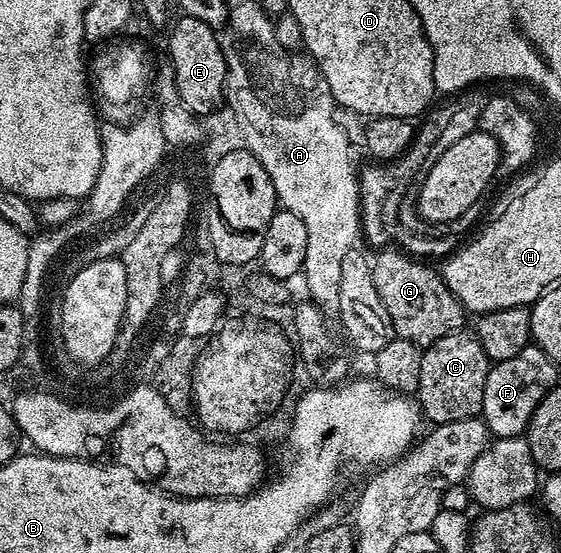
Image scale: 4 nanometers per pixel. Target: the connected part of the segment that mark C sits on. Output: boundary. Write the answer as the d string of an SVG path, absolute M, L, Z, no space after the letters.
M456 330L437 338L423 348L421 358L421 382L417 393L419 411L431 419L432 425L445 422L461 422L465 418L476 418L482 413L485 398L485 378L489 374L492 361L488 360L479 337L471 330Z

